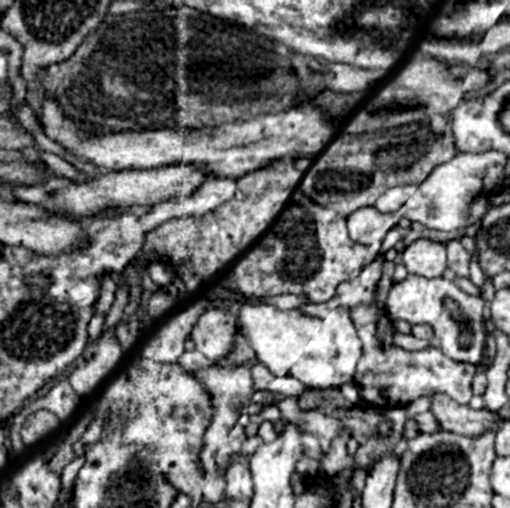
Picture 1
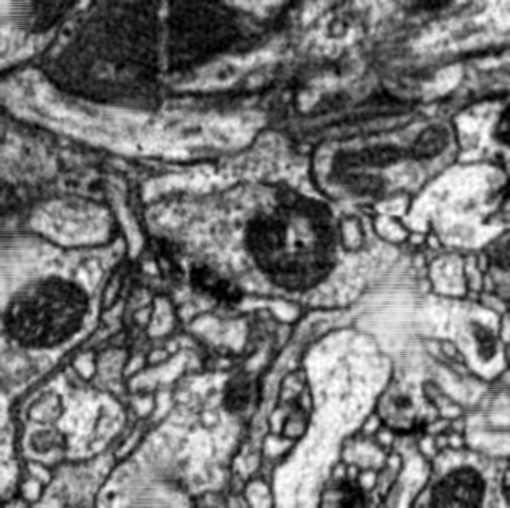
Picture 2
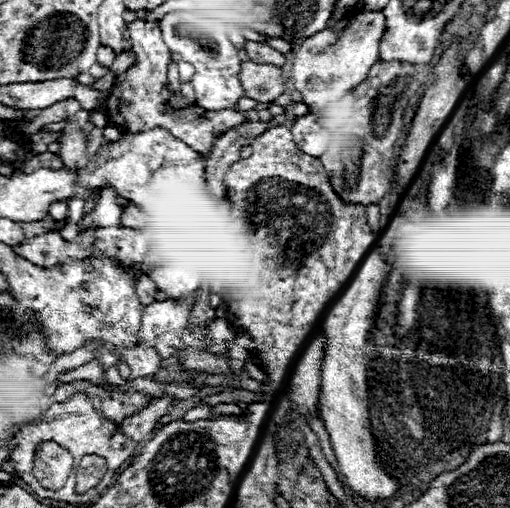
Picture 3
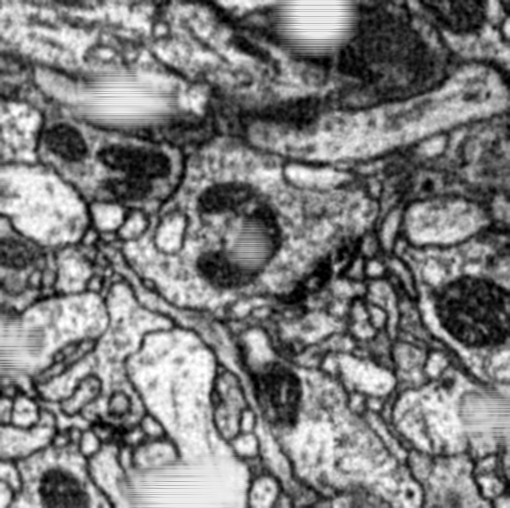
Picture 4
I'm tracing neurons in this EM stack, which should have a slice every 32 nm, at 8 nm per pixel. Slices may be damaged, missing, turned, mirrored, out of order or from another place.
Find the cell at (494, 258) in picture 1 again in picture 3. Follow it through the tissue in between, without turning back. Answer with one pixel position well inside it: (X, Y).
(290, 15)

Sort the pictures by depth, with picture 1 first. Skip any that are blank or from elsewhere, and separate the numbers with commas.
1, 3, 2, 4

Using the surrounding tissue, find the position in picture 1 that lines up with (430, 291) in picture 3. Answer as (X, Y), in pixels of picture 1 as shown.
(245, 81)

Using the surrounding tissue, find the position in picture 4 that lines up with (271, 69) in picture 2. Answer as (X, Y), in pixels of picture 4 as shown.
(226, 71)

